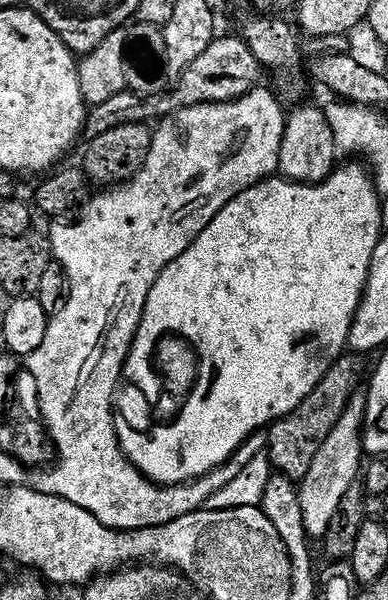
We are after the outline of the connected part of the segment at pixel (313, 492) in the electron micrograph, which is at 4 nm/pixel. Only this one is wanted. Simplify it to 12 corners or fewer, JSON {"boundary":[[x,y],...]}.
{"boundary":[[355,391],[324,439],[300,507],[311,539],[325,538],[340,499],[364,469],[366,394]]}

